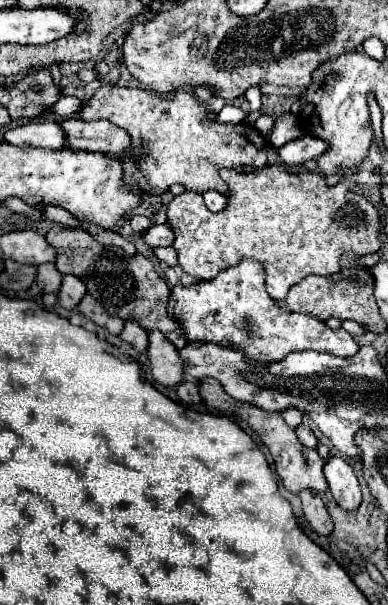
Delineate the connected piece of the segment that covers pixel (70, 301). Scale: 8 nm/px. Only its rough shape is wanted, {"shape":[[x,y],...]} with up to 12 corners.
{"shape":[[64,275],[58,305],[74,309],[86,293],[78,277]]}

